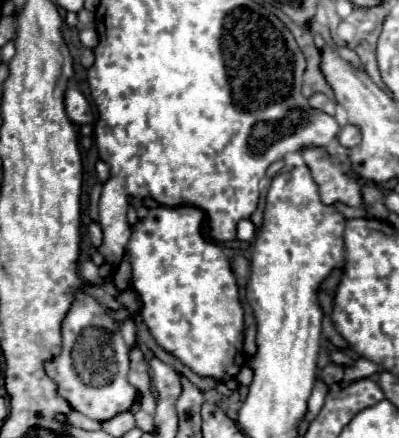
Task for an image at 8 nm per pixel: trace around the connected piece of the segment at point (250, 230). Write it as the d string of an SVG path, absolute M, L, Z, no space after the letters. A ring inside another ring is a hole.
M244 219L238 223L238 239L240 241L252 241L254 235L256 235L256 225L250 221L250 219Z

